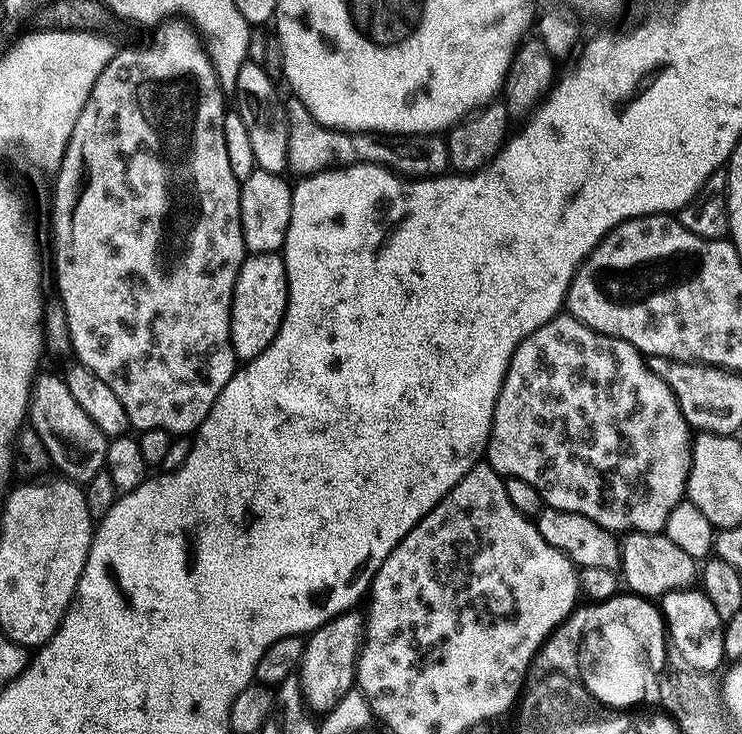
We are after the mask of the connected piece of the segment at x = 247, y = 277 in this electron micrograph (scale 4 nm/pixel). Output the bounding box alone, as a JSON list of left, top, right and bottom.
[230,252,288,362]

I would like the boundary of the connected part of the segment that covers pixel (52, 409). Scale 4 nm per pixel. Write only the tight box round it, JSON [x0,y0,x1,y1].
[30,375,109,486]

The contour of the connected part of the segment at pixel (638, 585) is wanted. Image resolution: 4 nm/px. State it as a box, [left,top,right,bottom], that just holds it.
[620,532,698,598]

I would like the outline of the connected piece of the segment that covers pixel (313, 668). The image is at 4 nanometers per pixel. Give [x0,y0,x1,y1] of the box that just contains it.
[298,611,363,714]

